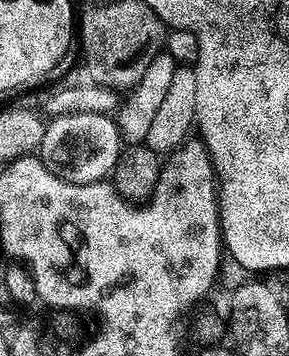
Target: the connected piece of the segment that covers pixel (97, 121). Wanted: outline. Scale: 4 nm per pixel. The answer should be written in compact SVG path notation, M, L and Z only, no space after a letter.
M78 113L75 116L50 118L45 123L39 158L63 181L100 183L112 172L123 150L123 140L116 122L108 114Z

